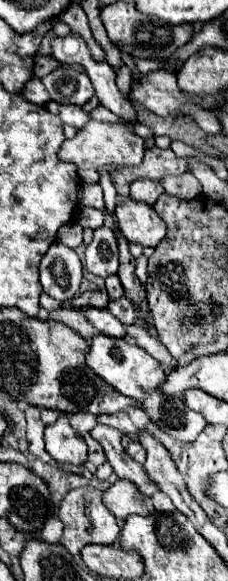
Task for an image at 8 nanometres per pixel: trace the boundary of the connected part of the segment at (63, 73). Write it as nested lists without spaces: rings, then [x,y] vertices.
[[[59,66],[45,78],[41,78],[45,90],[49,92],[51,100],[61,104],[83,106],[95,94],[93,84],[85,72],[77,72],[71,66]]]

